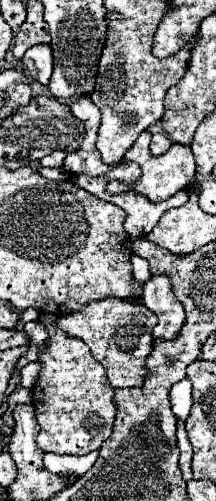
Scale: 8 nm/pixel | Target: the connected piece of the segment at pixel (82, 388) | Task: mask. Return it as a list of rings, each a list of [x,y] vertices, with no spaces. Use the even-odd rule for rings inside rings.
[[[41,316],[47,324],[49,338],[47,348],[41,352],[43,368],[33,386],[33,406],[41,432],[37,434],[37,446],[43,452],[53,454],[89,454],[99,450],[111,436],[115,422],[113,388],[107,382],[105,368],[91,356],[89,348],[77,338],[67,338],[53,326],[51,316]]]

